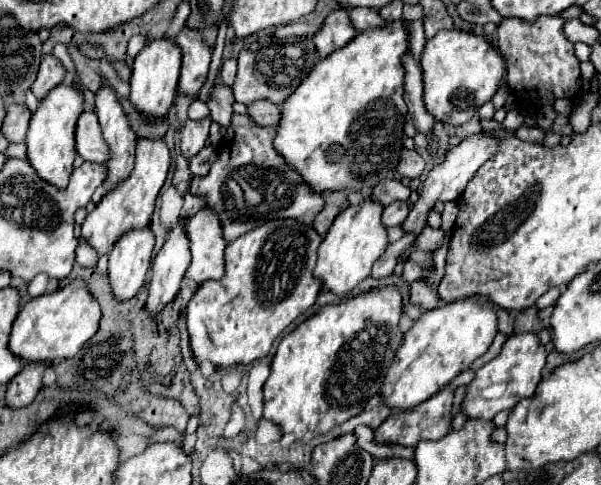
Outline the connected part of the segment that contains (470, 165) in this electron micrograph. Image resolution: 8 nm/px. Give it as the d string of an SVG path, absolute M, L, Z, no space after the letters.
M476 134L476 136L470 136L470 138L464 138L458 146L454 146L450 152L446 152L444 160L440 164L436 164L428 178L424 180L422 184L422 192L420 192L420 198L418 202L410 208L410 214L408 218L402 222L402 230L404 234L414 234L416 238L422 234L422 230L426 228L428 224L428 214L432 212L434 204L436 202L450 202L450 200L458 200L460 192L464 192L468 180L476 174L476 170L484 164L486 156L492 154L496 150L496 144L500 144L500 140L492 138L492 136L486 136L486 134Z

